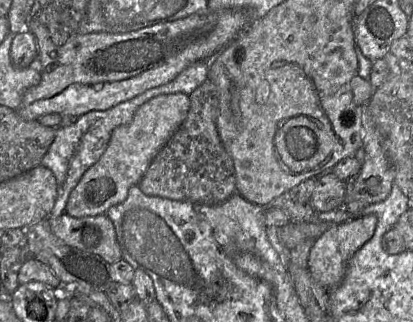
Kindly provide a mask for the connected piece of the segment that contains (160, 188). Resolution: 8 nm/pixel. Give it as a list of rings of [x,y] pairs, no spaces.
[[[206,80],[189,98],[190,107],[185,120],[154,157],[138,185],[148,196],[218,204],[236,193],[234,164],[216,127],[219,114],[218,90],[211,81]]]

